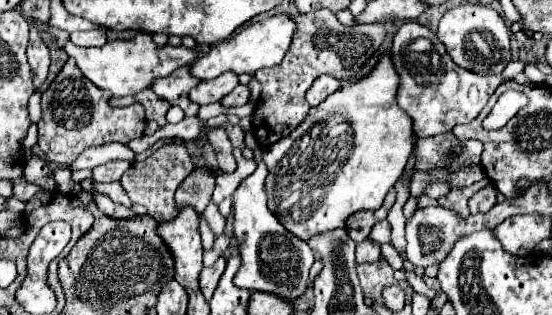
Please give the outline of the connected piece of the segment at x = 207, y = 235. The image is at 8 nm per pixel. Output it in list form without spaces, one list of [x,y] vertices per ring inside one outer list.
[[[201,215],[201,219],[199,219],[199,231],[201,231],[203,247],[205,247],[205,249],[211,249],[211,247],[213,247],[213,241],[215,241],[215,235],[213,235],[213,231],[209,229],[209,225],[207,225],[207,221],[203,219],[203,215]]]

